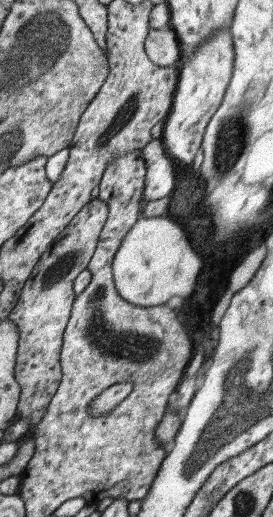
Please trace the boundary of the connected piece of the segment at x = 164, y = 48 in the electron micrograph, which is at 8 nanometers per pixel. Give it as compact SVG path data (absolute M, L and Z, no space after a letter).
M170 27L150 29L145 40L145 49L150 60L158 66L179 65L184 58L176 33Z

